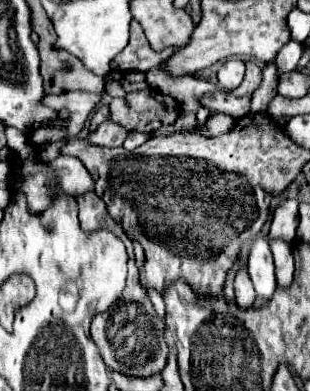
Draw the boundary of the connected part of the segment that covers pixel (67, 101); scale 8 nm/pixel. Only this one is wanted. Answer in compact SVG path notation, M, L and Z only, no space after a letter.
M64 92L64 94L52 94L46 96L46 106L54 106L54 110L62 110L68 108L70 112L70 120L58 120L58 128L62 128L64 124L68 126L68 134L80 134L88 116L94 112L94 108L104 100L104 94L90 94L90 92Z

